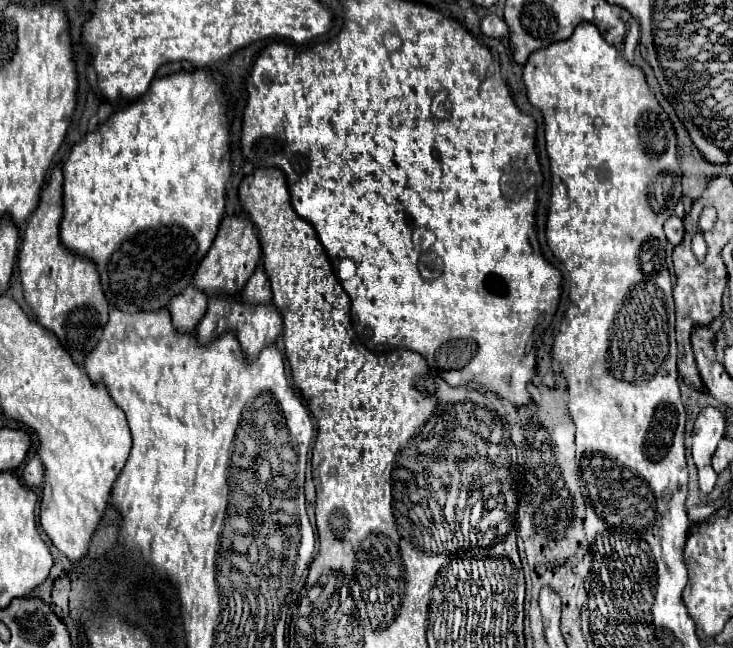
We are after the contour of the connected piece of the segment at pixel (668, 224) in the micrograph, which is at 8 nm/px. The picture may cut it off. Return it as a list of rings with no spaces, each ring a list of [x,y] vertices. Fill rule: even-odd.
[[[677,216],[667,218],[663,228],[665,228],[665,236],[667,236],[667,240],[669,240],[673,246],[677,246],[677,244],[683,240],[683,234],[685,234],[685,230],[683,230],[683,220],[679,220]]]

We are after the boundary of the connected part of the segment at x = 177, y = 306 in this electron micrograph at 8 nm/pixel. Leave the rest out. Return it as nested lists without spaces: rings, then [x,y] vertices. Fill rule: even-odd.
[[[187,286],[169,304],[173,322],[181,332],[193,332],[197,328],[197,324],[201,322],[205,308],[207,308],[207,294],[193,286]]]

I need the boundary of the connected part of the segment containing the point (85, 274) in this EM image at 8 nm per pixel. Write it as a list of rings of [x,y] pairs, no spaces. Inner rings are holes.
[[[55,164],[51,178],[41,192],[41,200],[35,212],[29,216],[23,244],[19,252],[19,270],[25,290],[25,300],[37,314],[43,328],[57,334],[63,348],[73,356],[75,362],[83,362],[99,342],[107,324],[107,298],[101,288],[99,272],[93,260],[83,258],[67,250],[59,240],[59,224],[63,218],[63,170]]]

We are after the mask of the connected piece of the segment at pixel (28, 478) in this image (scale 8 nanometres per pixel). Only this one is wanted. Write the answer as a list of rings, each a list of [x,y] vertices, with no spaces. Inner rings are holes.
[[[33,456],[27,462],[27,466],[23,468],[23,482],[27,486],[33,486],[33,488],[43,484],[43,464],[41,464],[41,460],[37,456]]]

